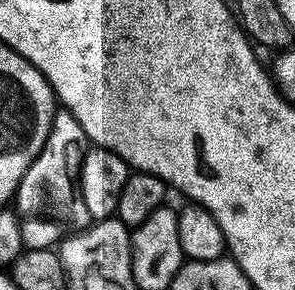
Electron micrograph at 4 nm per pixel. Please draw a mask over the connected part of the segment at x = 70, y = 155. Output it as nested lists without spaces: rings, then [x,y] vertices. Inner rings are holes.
[[[64,109],[54,110],[45,144],[17,186],[16,210],[25,217],[42,215],[45,219],[69,219],[76,211],[80,212],[82,206],[77,194],[81,186],[81,156],[83,149],[89,146],[90,141],[83,133],[83,125],[75,121],[73,114]]]

